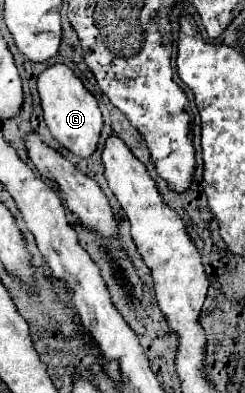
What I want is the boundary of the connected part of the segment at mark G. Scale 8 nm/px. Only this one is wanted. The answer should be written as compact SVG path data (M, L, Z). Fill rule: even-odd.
M54 63L46 67L38 77L38 93L42 101L44 121L54 135L54 139L78 157L90 157L96 149L100 131L102 131L102 113L94 95L82 85L80 77L66 65Z

